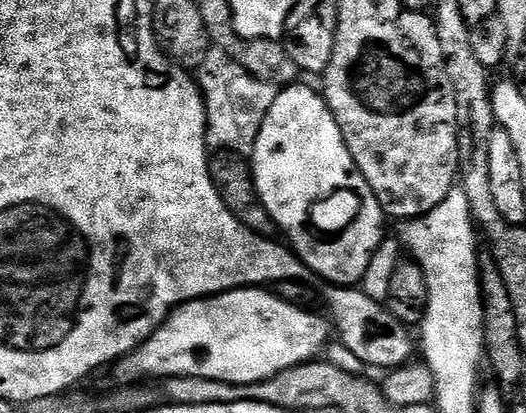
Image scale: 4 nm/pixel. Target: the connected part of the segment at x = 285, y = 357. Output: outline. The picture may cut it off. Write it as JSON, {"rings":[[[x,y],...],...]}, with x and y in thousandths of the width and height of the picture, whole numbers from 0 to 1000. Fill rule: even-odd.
{"rings":[[[502,695],[441,700],[435,709],[414,709],[409,719],[354,729],[335,741],[262,843],[228,867],[219,886],[221,903],[236,927],[293,918],[285,913],[382,913],[447,932],[498,927],[551,889],[599,874],[618,852],[627,826],[627,787],[605,760],[606,755],[568,748],[565,738],[544,734],[523,707]]]}

